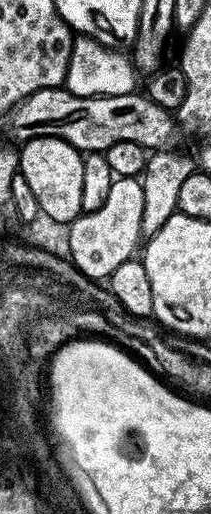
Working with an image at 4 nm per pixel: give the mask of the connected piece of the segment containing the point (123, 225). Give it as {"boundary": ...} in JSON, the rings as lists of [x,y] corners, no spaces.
{"boundary":[[[116,177],[109,193],[106,194],[106,200],[102,202],[102,207],[89,213],[81,212],[80,216],[74,218],[72,224],[67,226],[66,233],[68,233],[67,256],[75,265],[76,270],[85,273],[87,277],[107,279],[122,263],[133,260],[142,245],[142,183],[140,177]]]}

